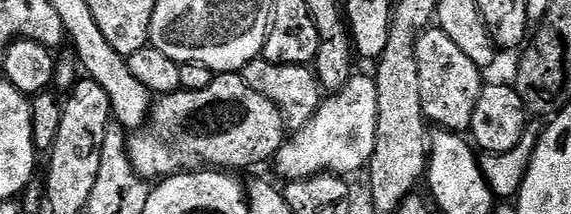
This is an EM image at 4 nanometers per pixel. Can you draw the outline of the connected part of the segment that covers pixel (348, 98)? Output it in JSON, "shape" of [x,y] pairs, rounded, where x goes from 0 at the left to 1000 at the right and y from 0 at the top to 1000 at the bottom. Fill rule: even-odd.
{"shape":[[[620,350],[601,411],[571,449],[532,598],[522,607],[482,738],[485,808],[501,850],[550,827],[553,808],[613,818],[641,785],[657,706],[660,388],[651,355]]]}

